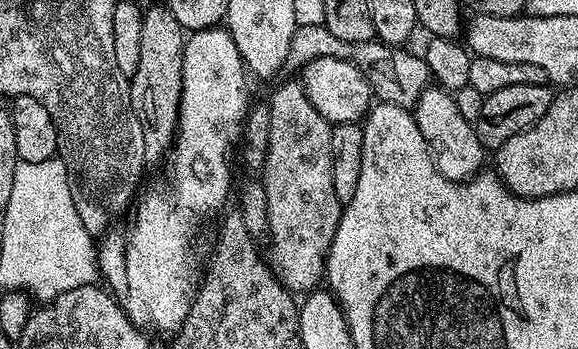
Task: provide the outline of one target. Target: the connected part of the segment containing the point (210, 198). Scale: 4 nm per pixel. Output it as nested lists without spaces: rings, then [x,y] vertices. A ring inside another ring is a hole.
[[[221,26],[193,32],[182,50],[182,92],[178,110],[178,134],[174,136],[170,159],[170,191],[141,192],[133,208],[134,232],[126,243],[122,233],[110,229],[101,236],[98,248],[98,270],[105,286],[117,299],[122,311],[137,327],[154,331],[177,332],[188,317],[188,309],[194,300],[194,292],[200,286],[200,271],[194,260],[194,238],[202,231],[206,219],[210,219],[226,203],[230,191],[230,146],[239,142],[242,123],[251,106],[252,98],[246,92],[248,72],[246,64],[232,41],[230,32]]]

